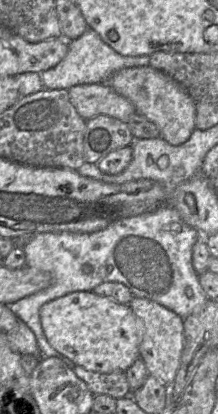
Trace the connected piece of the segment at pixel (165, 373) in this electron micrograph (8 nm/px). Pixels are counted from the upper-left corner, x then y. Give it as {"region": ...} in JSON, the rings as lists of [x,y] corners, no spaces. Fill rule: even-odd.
{"region":[[[133,297],[129,306],[142,324],[140,357],[145,363],[148,374],[170,389],[175,381],[184,347],[183,318],[147,298]]]}

